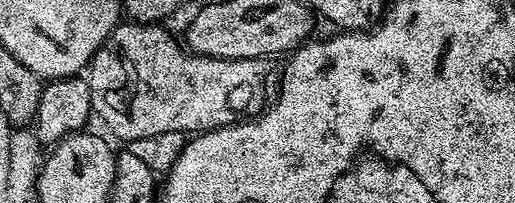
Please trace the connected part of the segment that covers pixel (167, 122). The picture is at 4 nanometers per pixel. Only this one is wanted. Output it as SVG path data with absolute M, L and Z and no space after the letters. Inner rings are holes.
M120 23L115 26L115 30L108 35L105 43L91 57L91 64L86 70L85 76L89 83L91 92L91 108L96 118L100 117L105 124L111 128L110 136L112 138L120 137L123 143L133 139L145 139L149 135L161 135L162 133L182 133L184 135L198 135L206 133L208 129L223 129L227 125L234 125L240 120L243 108L247 105L247 93L243 90L243 84L250 77L263 77L267 73L268 62L263 59L241 59L240 61L230 61L229 59L213 59L212 57L202 57L196 53L188 51L179 41L170 33L169 30L163 29L159 23Z

